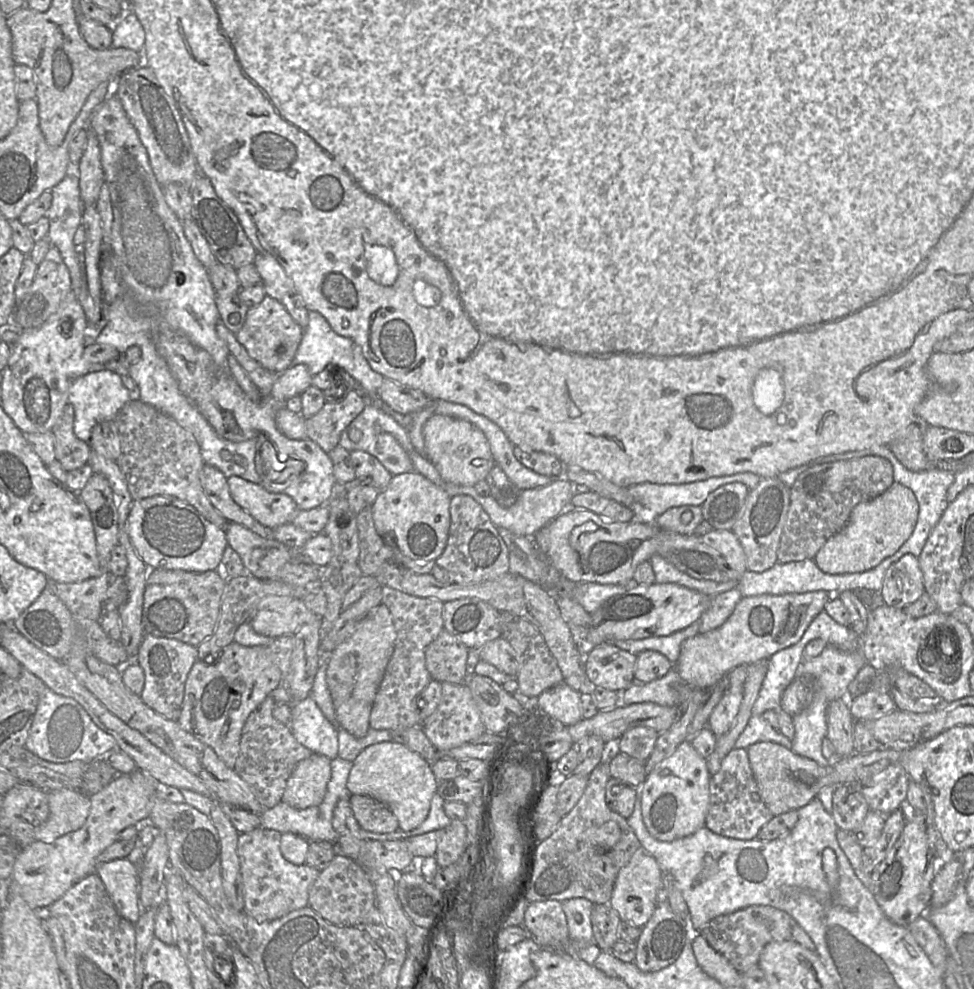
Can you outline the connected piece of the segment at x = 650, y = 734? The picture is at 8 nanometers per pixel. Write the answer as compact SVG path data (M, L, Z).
M637 726L627 730L618 740L620 753L646 761L656 744L659 733L652 728Z

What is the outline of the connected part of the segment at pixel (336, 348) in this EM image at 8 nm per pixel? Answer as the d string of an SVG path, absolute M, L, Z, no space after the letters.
M309 311L308 319L291 366L305 364L312 376L323 371L327 366L340 366L358 382L365 393L377 396L378 389L385 378L371 368L361 348L352 339L333 331L320 313Z

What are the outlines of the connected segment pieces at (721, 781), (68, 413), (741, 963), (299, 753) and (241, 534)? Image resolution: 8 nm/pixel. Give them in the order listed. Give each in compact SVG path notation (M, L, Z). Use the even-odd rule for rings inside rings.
M732 749L721 761L718 773L710 778L710 802L705 826L720 836L753 840L760 830L773 818L753 775L746 749Z
M68 402L52 429L55 436L56 460L66 472L84 466L90 456L90 444L74 434L74 418L74 407Z
M765 905L749 906L711 920L700 932L710 946L743 973L758 966L764 947L773 941L793 941L815 951L815 944L805 930L786 912Z
M268 695L248 716L242 728L240 751L233 770L251 788L260 805L273 808L282 801L287 780L296 764L313 752L301 745L294 738L289 725L284 725L273 716L276 702Z
M228 522L224 528L227 543L240 556L248 574L273 580L278 571L294 561L289 547L273 538L264 538L245 526Z

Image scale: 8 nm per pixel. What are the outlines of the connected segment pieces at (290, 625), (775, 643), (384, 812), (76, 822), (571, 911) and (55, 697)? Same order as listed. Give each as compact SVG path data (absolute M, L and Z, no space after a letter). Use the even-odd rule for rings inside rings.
M268 596L258 603L250 624L256 633L278 638L294 635L304 624L317 619L321 627L321 617L310 611L301 599Z
M826 591L742 598L721 627L686 639L673 667L684 683L710 690L733 668L767 661L777 652L798 643L831 598Z
M351 795L349 799L354 817L362 829L378 834L399 829L397 818L385 804L366 795Z
M66 788L48 791L49 816L34 832L34 839L52 842L80 829L90 812L90 797Z
M572 898L562 902L569 935L573 943L589 945L593 942L591 914L594 903L585 898Z
M46 688L40 696L34 719L25 741L27 750L53 763L71 761L91 762L106 756L117 748L115 738L101 730L85 709L74 699Z

